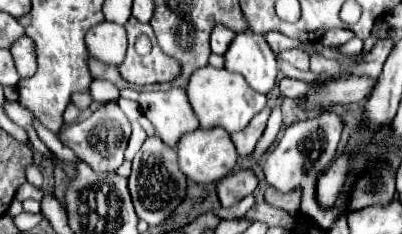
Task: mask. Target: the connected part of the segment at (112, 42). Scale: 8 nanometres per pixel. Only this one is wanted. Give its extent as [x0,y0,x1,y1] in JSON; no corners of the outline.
[85,21,127,65]

